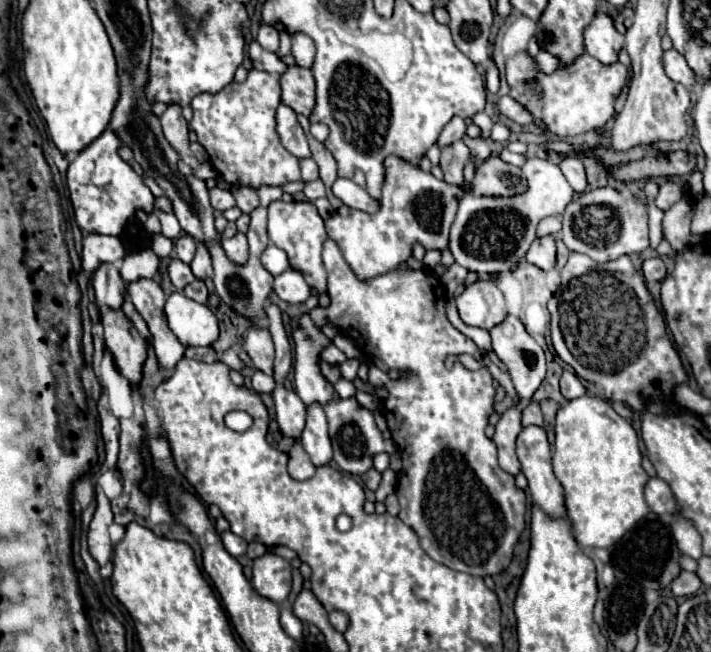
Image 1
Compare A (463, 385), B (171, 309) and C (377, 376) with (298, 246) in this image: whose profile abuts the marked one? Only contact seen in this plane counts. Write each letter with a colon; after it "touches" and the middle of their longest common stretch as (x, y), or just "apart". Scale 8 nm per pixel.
A: touches (324, 266)
B: apart
C: apart

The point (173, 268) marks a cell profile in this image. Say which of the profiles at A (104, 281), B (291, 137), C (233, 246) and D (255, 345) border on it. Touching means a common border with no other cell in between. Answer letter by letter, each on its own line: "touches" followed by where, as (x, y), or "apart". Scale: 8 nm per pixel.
A: apart
B: apart
C: apart
D: apart

